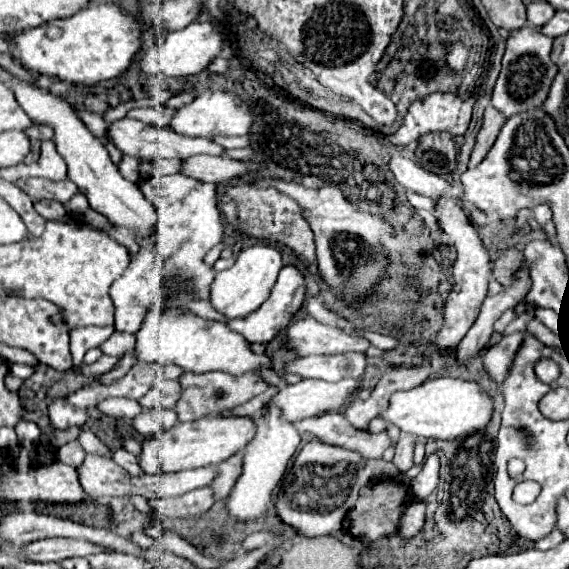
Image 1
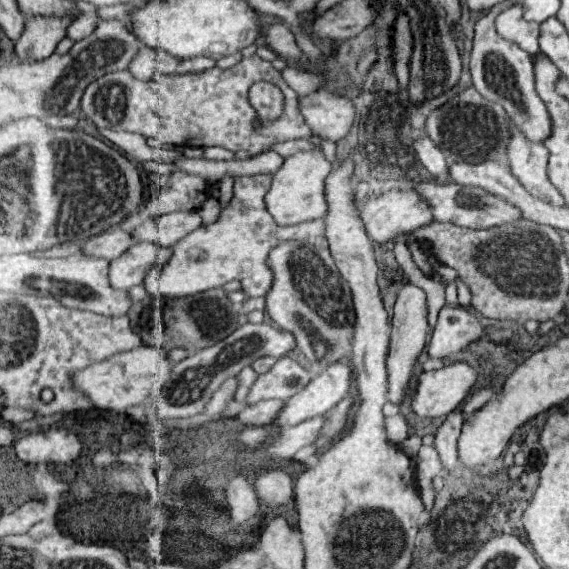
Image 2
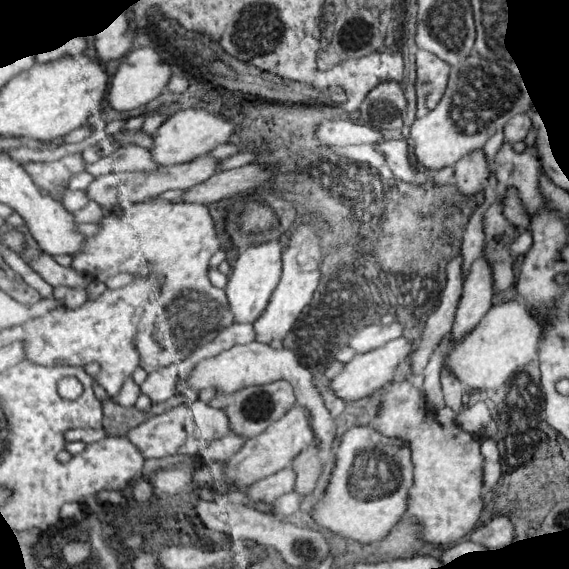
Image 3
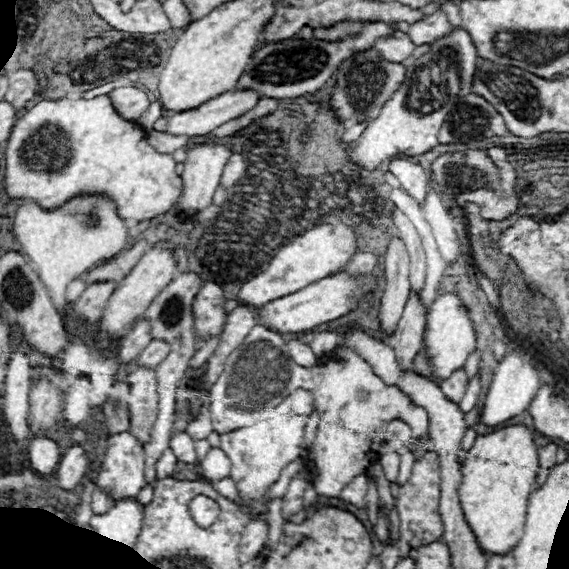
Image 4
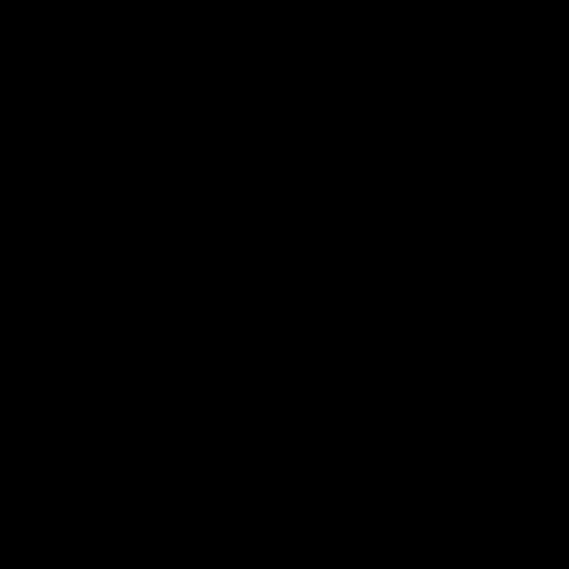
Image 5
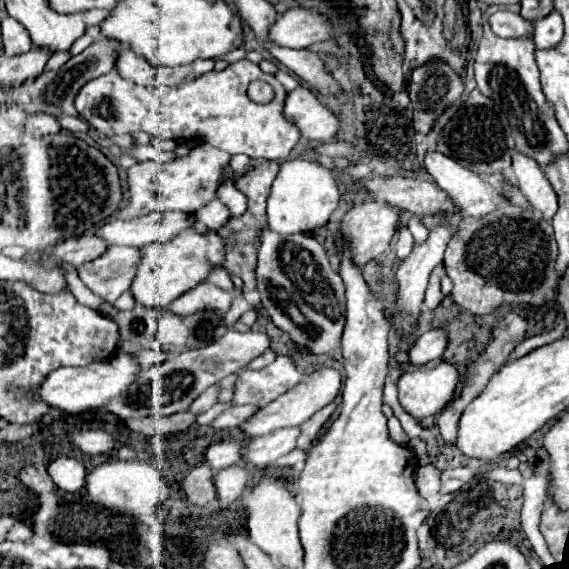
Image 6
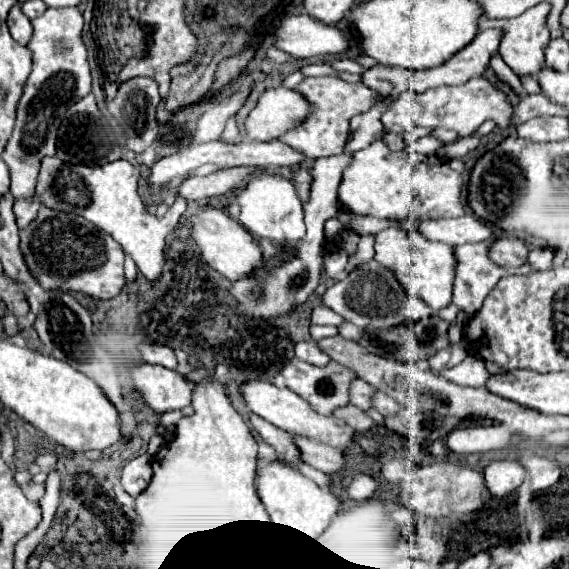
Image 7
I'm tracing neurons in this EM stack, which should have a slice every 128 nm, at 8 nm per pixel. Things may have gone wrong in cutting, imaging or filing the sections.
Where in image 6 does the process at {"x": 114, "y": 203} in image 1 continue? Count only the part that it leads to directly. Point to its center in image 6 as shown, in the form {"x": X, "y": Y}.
{"x": 26, "y": 0}

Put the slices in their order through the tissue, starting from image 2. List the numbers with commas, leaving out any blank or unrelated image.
2, 6, 7, 4, 3, 1

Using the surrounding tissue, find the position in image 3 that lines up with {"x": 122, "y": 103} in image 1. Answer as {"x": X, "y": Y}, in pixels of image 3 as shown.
{"x": 74, "y": 162}

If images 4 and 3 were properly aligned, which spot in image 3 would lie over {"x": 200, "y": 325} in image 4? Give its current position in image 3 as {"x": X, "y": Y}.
{"x": 252, "y": 371}

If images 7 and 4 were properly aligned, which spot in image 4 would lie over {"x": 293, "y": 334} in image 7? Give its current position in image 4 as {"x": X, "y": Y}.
{"x": 233, "y": 283}

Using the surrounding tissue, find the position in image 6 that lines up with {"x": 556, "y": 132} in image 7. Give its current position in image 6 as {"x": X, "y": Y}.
{"x": 12, "y": 132}

